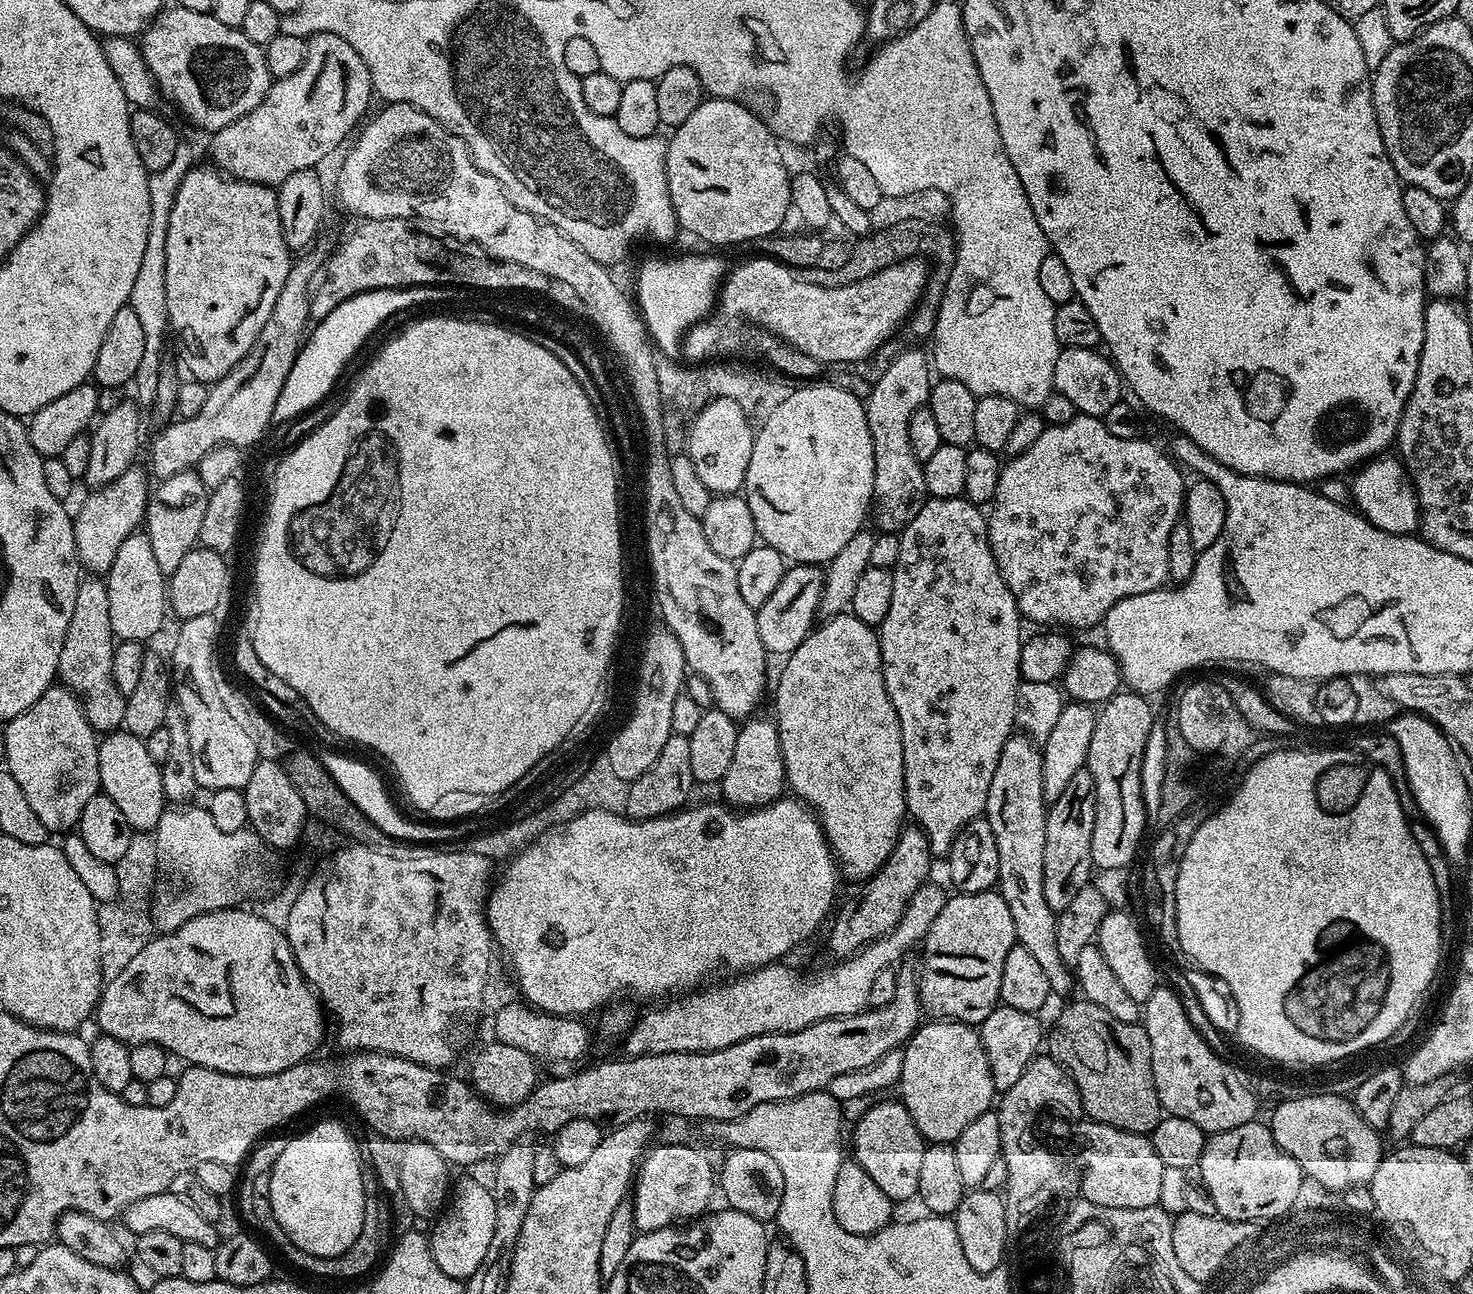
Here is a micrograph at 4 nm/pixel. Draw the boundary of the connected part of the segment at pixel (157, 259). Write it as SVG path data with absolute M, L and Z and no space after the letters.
M184 142L177 143L174 158L163 170L151 173L148 177L150 186L150 234L146 234L146 251L142 253L142 263L138 275L134 277L134 286L130 289L127 307L138 314L138 322L142 326L142 334L146 334L146 350L142 350L142 363L134 374L130 391L131 399L137 405L151 405L156 398L158 374L161 357L156 343L169 333L168 311L166 310L166 230L170 226L170 210L174 206L174 198L178 194L178 186L182 186L182 178L197 163L196 152Z

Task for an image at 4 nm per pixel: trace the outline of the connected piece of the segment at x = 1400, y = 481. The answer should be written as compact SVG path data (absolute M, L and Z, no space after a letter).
M1381 454L1375 460L1369 460L1367 464L1355 469L1352 478L1351 503L1355 511L1365 516L1374 526L1378 526L1378 530L1406 536L1419 529L1420 503L1416 497L1416 488L1407 468L1395 455Z

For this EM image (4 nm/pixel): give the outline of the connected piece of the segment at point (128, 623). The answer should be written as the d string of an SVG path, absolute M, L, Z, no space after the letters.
M137 530L122 542L118 555L106 573L110 598L110 626L117 641L139 640L148 642L160 632L166 616L166 578L154 559L154 546L150 546L148 533Z

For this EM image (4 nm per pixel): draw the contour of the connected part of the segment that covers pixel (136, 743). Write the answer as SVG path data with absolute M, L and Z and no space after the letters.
M123 730L107 733L99 741L98 774L103 795L109 796L126 814L126 822L137 833L151 833L158 826L166 807L166 797L162 790L160 765L150 758L144 740Z

